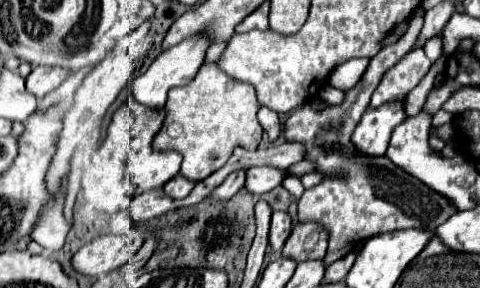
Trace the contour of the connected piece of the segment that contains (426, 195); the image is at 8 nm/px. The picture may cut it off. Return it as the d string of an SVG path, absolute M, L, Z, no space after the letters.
M413 17L407 33L397 43L383 47L371 59L363 81L359 81L359 85L351 91L345 91L341 105L323 105L323 109L317 109L313 101L307 101L289 115L283 127L285 141L303 145L305 159L313 161L315 171L323 173L323 181L301 195L299 221L313 221L329 231L329 249L325 255L327 263L345 257L351 253L349 249L355 243L371 235L397 229L435 231L435 227L445 223L457 211L455 205L451 205L441 193L435 193L431 187L399 169L389 157L367 157L365 153L357 153L351 145L351 133L367 111L375 85L379 85L383 73L391 65L413 49L421 27L423 19Z

